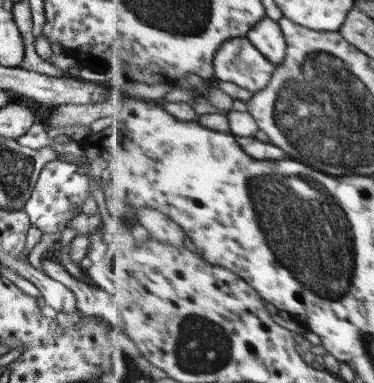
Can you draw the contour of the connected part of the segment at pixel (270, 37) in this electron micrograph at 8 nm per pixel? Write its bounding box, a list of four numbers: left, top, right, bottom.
[248,18,289,65]

